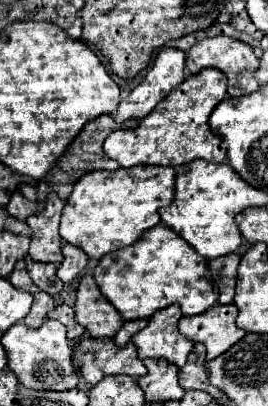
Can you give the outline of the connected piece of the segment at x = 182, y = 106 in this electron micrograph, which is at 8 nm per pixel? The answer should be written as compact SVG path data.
M205 68L199 74L189 74L175 92L169 92L149 116L145 116L135 130L115 130L107 136L103 148L105 154L117 160L123 168L137 164L153 166L181 166L195 158L209 162L223 162L227 148L219 136L209 130L209 116L213 108L227 98L227 78L215 68Z

